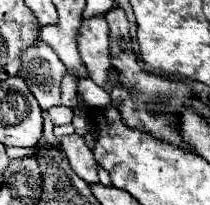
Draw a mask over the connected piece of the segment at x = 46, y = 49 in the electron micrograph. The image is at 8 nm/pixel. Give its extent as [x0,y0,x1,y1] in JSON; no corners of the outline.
[17,36,67,110]

